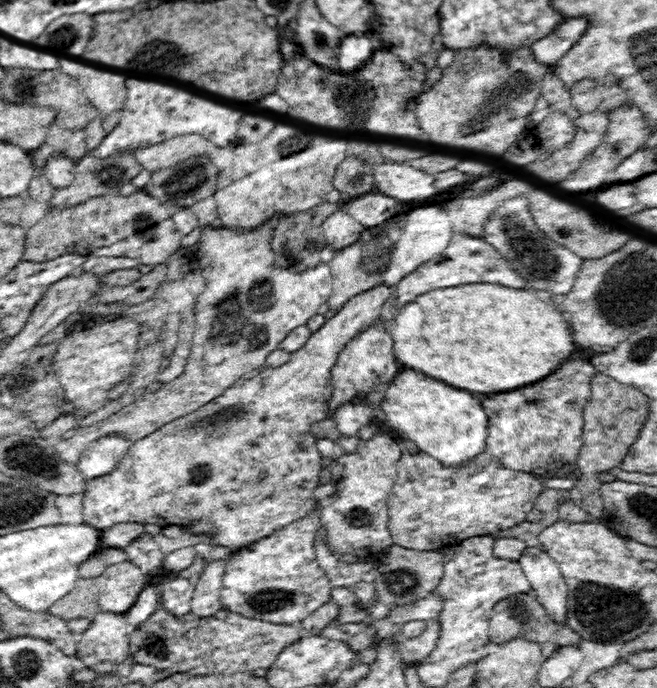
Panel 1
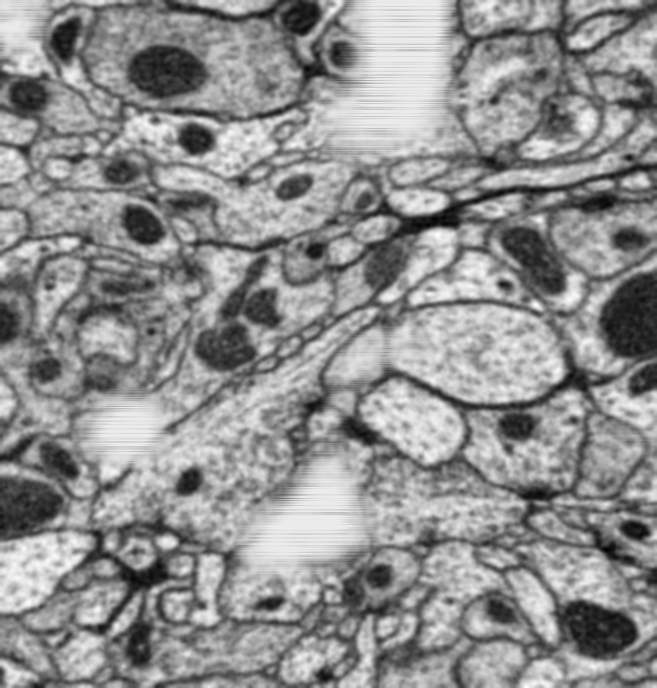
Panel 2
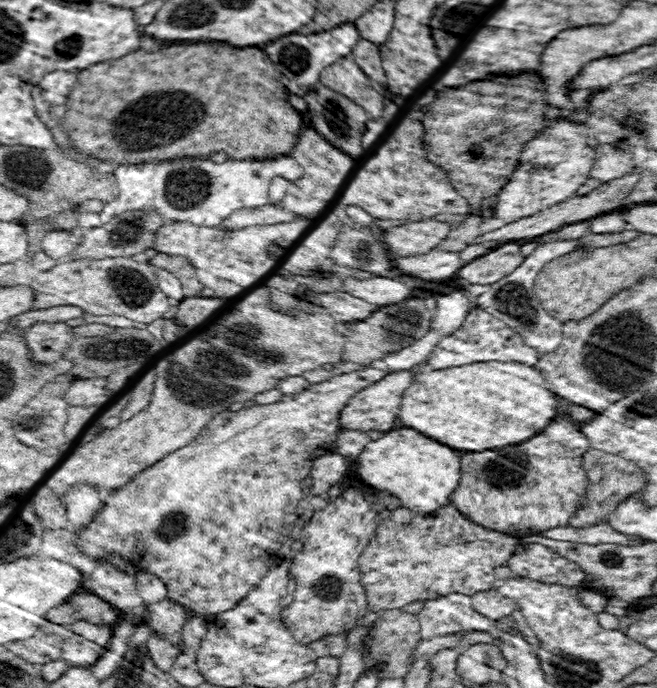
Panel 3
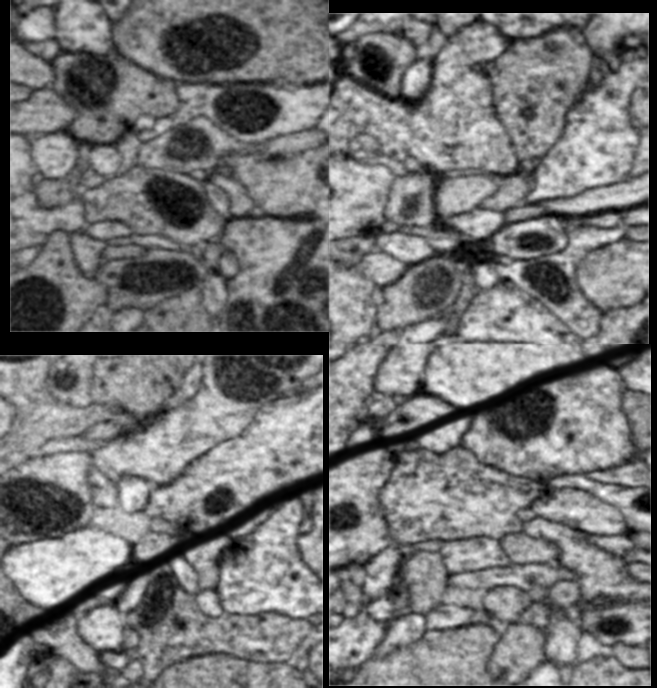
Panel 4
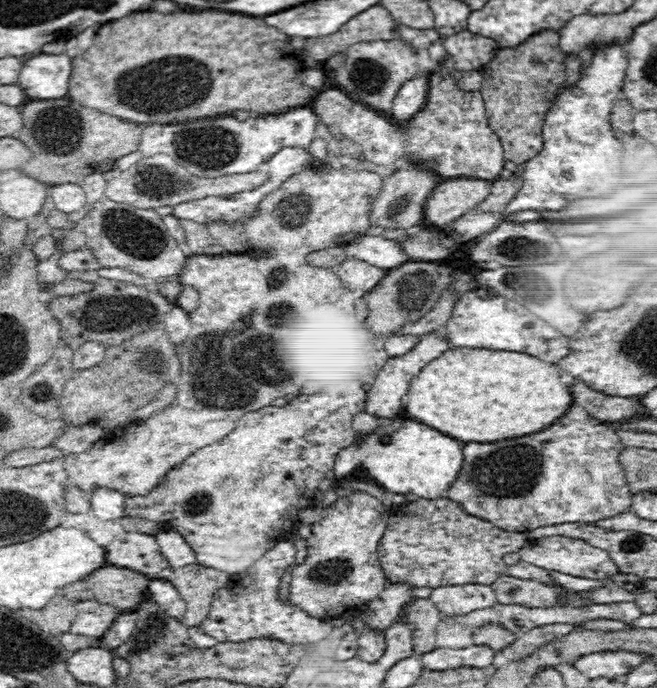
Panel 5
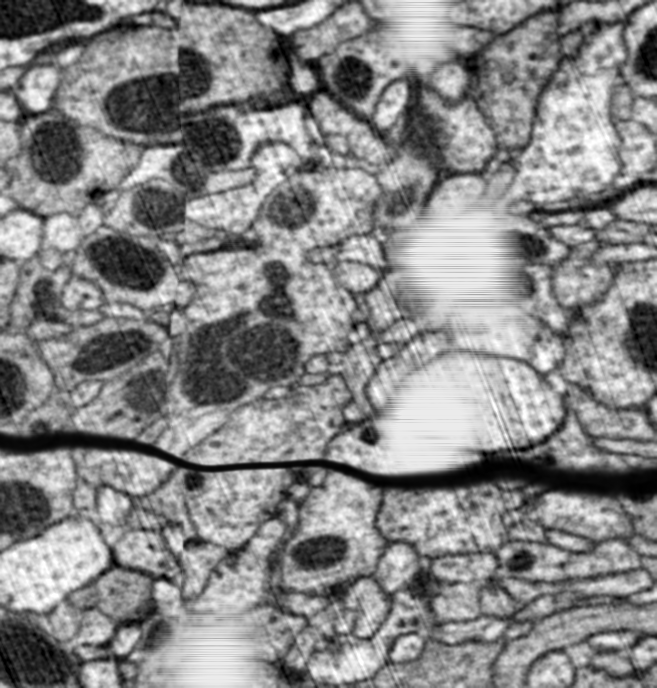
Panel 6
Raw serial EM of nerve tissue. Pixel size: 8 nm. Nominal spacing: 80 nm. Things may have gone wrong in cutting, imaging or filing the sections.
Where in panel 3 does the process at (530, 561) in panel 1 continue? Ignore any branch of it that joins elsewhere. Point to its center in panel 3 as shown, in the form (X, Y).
(515, 646)

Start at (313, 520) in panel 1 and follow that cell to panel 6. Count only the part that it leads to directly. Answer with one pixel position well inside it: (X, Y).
(242, 582)

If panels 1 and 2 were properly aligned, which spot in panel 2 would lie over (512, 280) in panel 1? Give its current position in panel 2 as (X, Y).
(524, 300)

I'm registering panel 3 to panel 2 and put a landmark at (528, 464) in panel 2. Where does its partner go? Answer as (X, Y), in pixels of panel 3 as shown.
(521, 501)

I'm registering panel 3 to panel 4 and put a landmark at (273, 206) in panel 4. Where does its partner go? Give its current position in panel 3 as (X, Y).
(216, 285)

